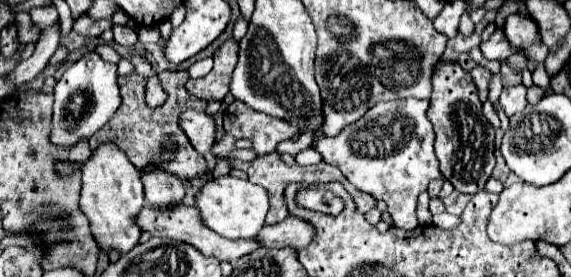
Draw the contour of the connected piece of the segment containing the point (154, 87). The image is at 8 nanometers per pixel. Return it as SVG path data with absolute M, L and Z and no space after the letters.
M157 75L149 77L149 81L147 81L147 101L153 107L157 107L157 105L161 105L161 101L165 101L165 91L161 89Z

